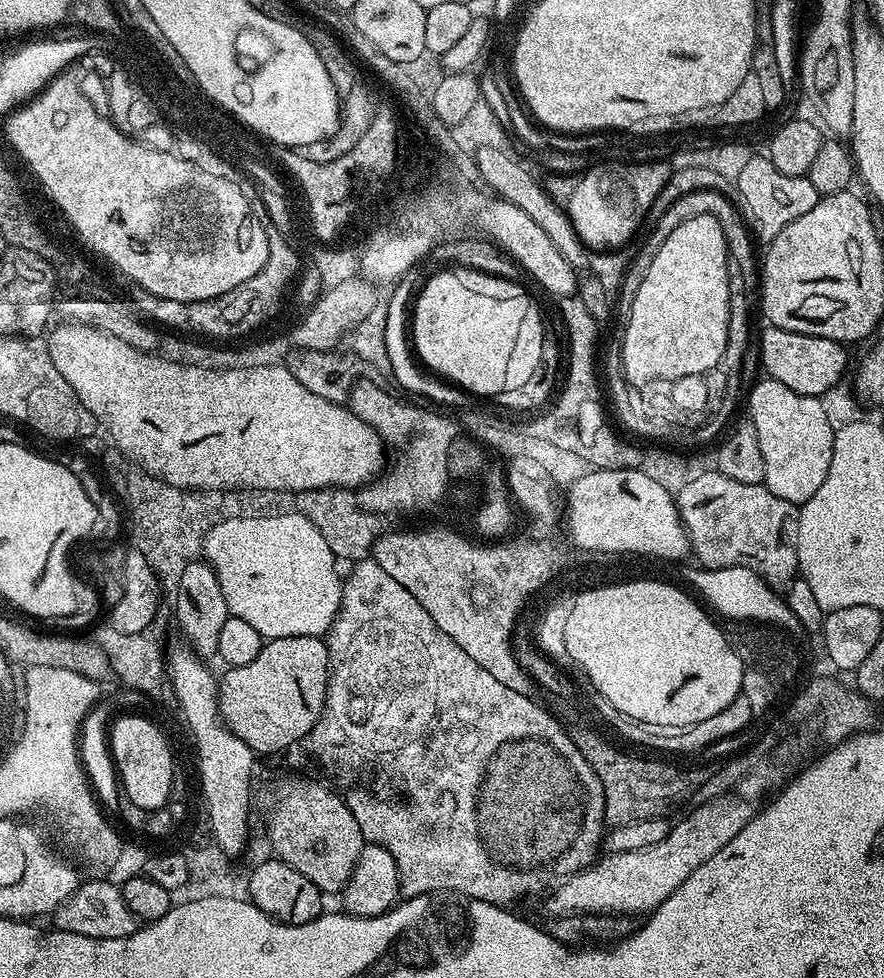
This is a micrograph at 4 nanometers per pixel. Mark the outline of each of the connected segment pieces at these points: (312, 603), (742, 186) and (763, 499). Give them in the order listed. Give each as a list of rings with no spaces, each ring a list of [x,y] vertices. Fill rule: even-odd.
[[[297,511],[288,517],[270,516],[260,520],[237,520],[207,532],[203,541],[202,556],[216,571],[226,598],[229,616],[250,622],[265,641],[295,636],[323,637],[332,628],[340,612],[340,599],[344,584],[336,569],[338,559],[331,552],[321,531]]]
[[[749,155],[742,168],[742,172],[738,174],[734,181],[734,192],[740,195],[739,203],[744,203],[743,211],[746,213],[747,219],[750,221],[751,231],[756,232],[756,236],[763,242],[770,242],[779,232],[786,230],[786,226],[790,226],[790,222],[794,222],[794,218],[802,218],[802,214],[814,210],[814,206],[820,201],[821,196],[818,190],[814,190],[814,186],[810,186],[807,176],[791,176],[790,174],[782,174],[782,170],[778,170],[769,162],[767,155],[760,156]]]
[[[705,470],[694,482],[686,482],[675,498],[688,531],[691,555],[696,555],[705,569],[744,567],[775,590],[787,589],[797,579],[797,505],[778,498],[765,484],[734,482],[715,470]]]

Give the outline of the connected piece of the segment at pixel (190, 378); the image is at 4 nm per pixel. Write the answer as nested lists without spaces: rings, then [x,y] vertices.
[[[61,323],[61,328],[51,329],[52,337],[47,337],[48,353],[58,366],[58,374],[74,386],[74,392],[81,392],[87,408],[92,408],[94,415],[100,416],[101,425],[108,424],[113,433],[111,443],[126,454],[130,454],[134,462],[142,466],[153,467],[153,471],[166,474],[167,478],[211,487],[239,487],[249,485],[263,488],[294,488],[297,492],[318,490],[319,488],[363,489],[385,471],[384,452],[386,445],[381,440],[377,429],[367,424],[360,416],[355,416],[344,404],[335,404],[326,398],[318,398],[318,394],[310,394],[294,374],[283,363],[274,366],[250,366],[249,368],[203,368],[181,364],[179,360],[165,360],[163,355],[149,354],[134,350],[134,346],[126,346],[122,338],[114,338],[102,330],[92,328],[88,324]]]

